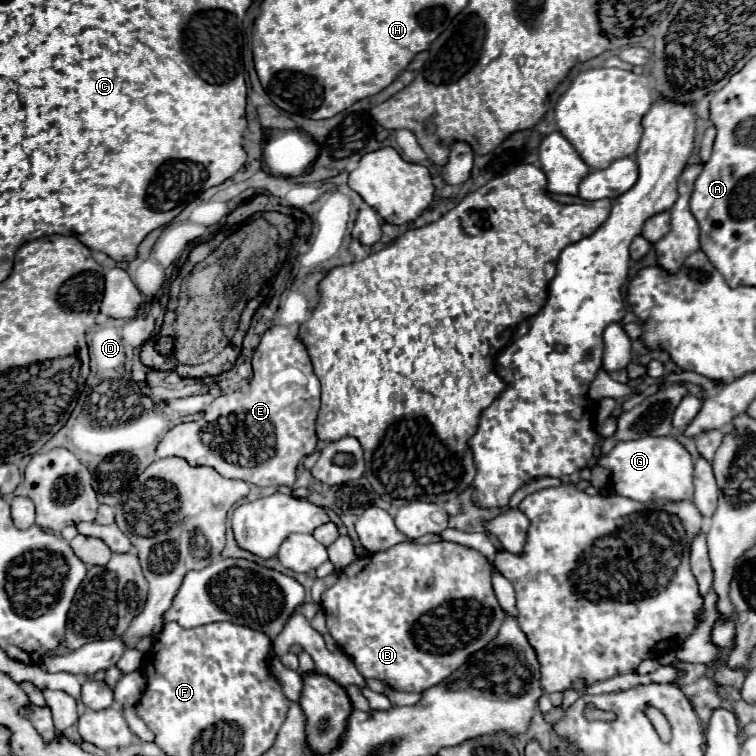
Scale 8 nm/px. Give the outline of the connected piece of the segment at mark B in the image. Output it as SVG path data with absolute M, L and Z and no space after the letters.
M439 541L439 543L427 543L427 545L419 545L419 543L401 543L401 545L393 545L381 553L373 553L373 555L367 555L367 557L361 557L357 559L353 565L349 565L349 569L341 571L339 573L339 579L333 587L329 587L325 593L323 593L323 599L321 599L321 607L325 611L325 617L327 617L327 629L331 633L331 637L335 639L337 647L347 653L355 667L359 669L359 673L369 679L379 679L383 683L387 683L391 689L397 689L397 691L415 691L415 693L423 693L425 689L433 687L433 685L439 685L441 681L445 681L451 673L455 673L473 653L477 653L479 649L483 649L487 643L491 643L503 621L505 621L505 613L503 609L499 607L499 601L493 593L493 583L491 583L491 577L493 577L493 563L481 555L479 551L471 549L471 547L465 547L465 545L459 545L459 543L451 543L451 541Z

